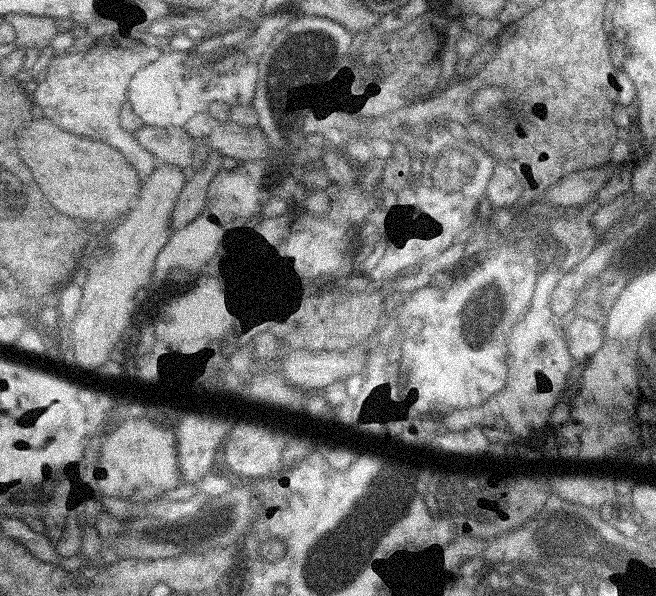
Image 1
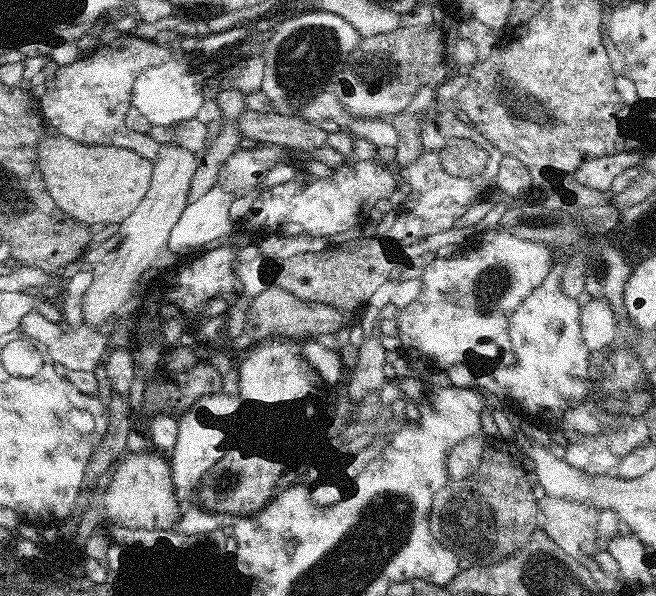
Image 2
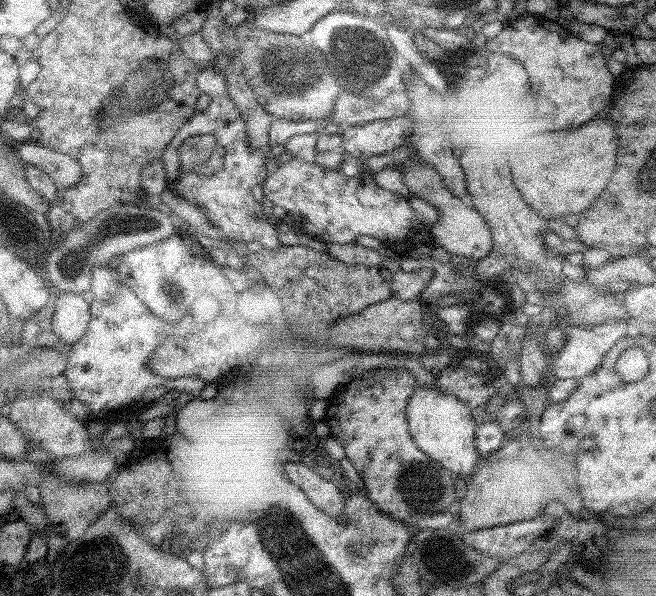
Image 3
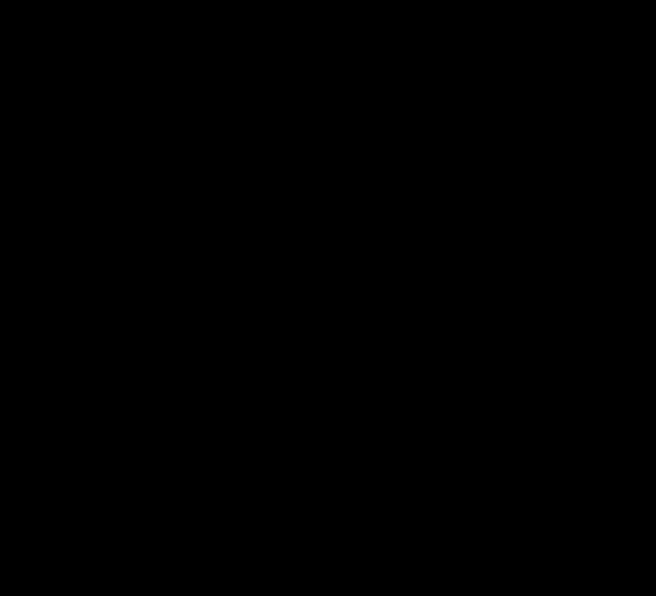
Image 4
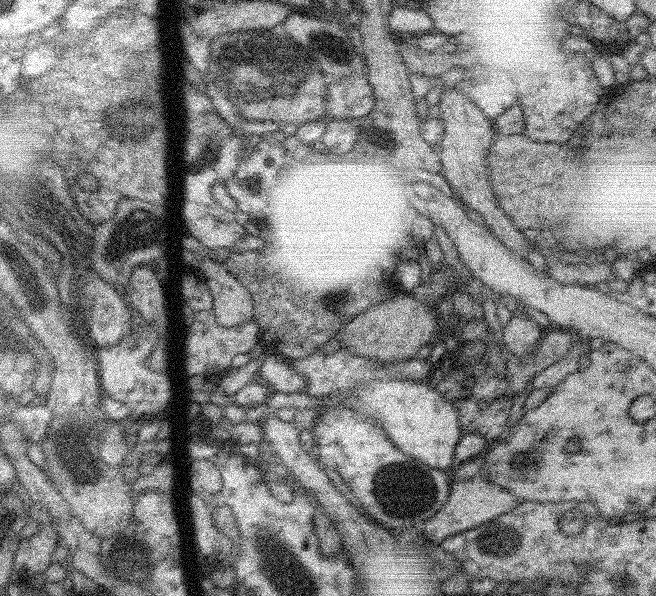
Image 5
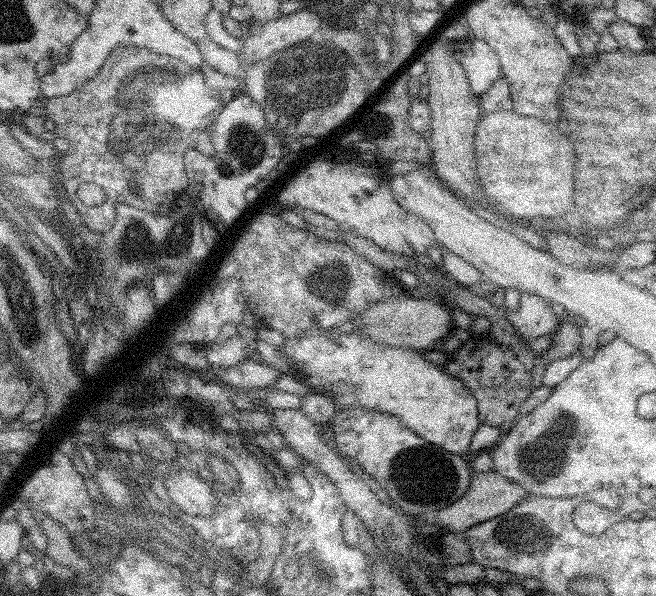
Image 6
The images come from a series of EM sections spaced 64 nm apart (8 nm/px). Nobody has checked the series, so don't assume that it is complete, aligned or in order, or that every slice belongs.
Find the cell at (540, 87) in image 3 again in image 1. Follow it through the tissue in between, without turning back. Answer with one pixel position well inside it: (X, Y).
(83, 93)

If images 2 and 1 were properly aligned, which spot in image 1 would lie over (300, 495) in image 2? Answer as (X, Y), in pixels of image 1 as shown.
(316, 460)

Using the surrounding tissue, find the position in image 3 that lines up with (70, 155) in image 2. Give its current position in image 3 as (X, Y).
(591, 134)

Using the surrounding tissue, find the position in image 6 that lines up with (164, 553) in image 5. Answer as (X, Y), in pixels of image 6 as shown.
(134, 548)

